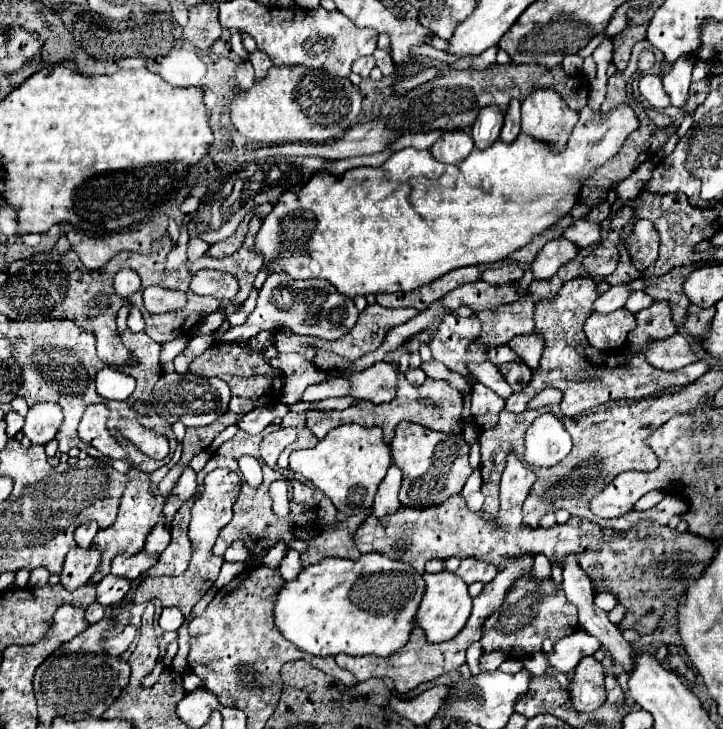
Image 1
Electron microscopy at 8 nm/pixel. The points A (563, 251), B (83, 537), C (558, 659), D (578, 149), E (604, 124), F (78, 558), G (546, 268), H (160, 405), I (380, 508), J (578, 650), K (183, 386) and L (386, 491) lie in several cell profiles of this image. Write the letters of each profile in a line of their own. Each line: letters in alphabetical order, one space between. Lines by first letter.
A G
B
C J
D E
F
H K
I L

